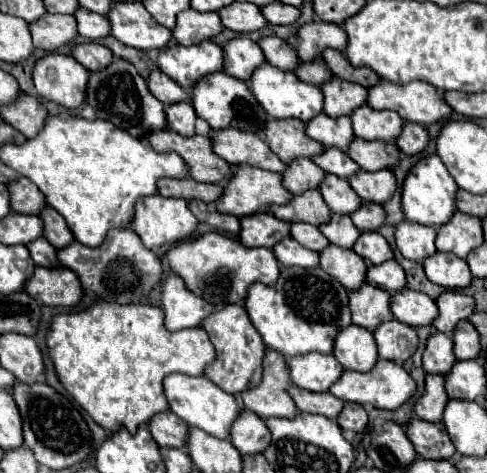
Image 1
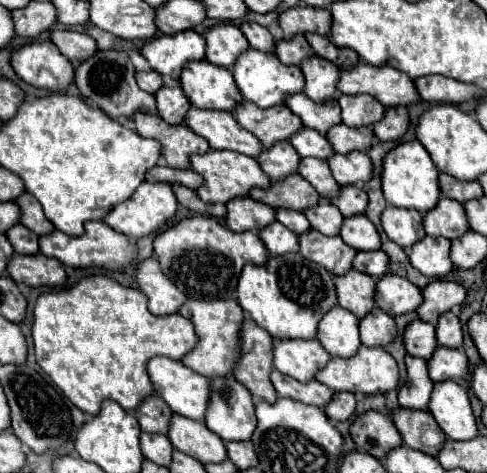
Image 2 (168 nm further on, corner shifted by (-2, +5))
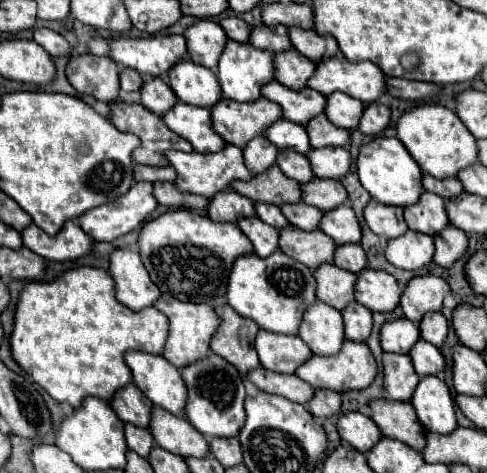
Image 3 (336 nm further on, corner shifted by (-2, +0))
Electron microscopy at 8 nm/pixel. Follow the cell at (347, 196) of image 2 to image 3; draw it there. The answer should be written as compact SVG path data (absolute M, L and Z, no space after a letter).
M316 178L314 182L300 184L300 190L302 202L316 206L322 212L328 212L340 204L348 204L348 194L344 186L332 178Z

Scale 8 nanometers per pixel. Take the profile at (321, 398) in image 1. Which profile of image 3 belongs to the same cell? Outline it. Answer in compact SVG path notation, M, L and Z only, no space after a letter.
M262 366L250 370L246 374L246 380L250 380L258 390L276 394L282 398L288 398L298 404L306 404L310 396L314 394L314 388L306 382L302 382L296 374L278 374L272 370L266 370Z

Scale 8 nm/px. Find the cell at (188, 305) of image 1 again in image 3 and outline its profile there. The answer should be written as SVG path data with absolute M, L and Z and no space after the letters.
M116 248L110 254L110 274L114 278L116 298L132 310L152 306L160 298L160 290L148 278L136 250Z

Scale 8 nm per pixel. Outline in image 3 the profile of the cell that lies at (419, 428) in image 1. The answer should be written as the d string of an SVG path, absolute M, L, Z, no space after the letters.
M378 398L368 402L372 410L372 420L380 428L380 432L388 438L402 440L414 450L422 450L426 444L424 428L416 418L416 412L410 402L396 402L388 398Z

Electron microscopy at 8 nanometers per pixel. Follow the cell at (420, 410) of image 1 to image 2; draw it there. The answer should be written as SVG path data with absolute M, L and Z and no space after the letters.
M406 355L406 367L408 367L408 381L398 391L400 407L426 411L430 403L430 393L434 391L434 383L426 373L426 361Z

